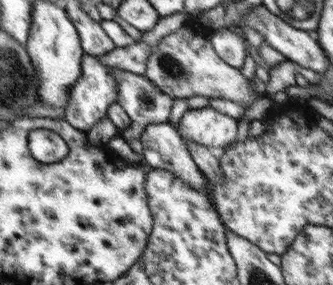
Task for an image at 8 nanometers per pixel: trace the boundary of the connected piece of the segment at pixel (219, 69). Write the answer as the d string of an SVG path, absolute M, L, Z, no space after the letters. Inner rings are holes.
M182 25L176 32L156 44L147 60L144 76L174 100L203 95L240 102L250 107L256 97L252 97L250 93L250 80L239 70L226 64L216 53L212 48L211 37Z

